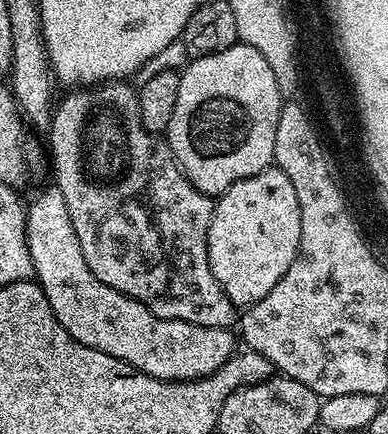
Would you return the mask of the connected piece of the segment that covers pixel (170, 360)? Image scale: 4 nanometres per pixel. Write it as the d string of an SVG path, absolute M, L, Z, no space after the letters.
M56 188L42 190L31 202L28 202L26 239L30 259L34 265L34 278L42 287L44 296L48 296L48 304L56 320L60 320L64 332L68 332L72 340L88 348L108 352L108 356L116 356L132 368L165 382L194 382L198 378L209 378L236 353L234 338L230 335L229 329L208 328L200 324L188 324L184 320L161 318L148 308L144 308L144 304L96 280L92 268L88 268L84 260L84 252L80 252L80 240L76 236L76 228L72 228L72 216L68 216L68 204L64 204L64 196Z

